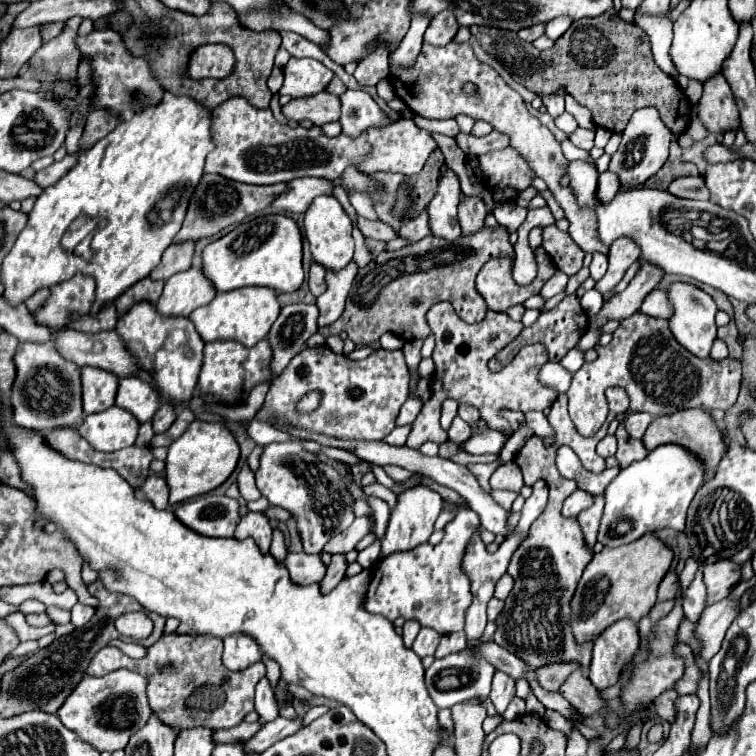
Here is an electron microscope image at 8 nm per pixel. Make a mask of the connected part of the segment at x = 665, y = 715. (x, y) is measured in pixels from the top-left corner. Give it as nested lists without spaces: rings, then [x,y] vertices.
[[[668,690],[662,693],[655,701],[654,710],[656,714],[669,723],[674,721],[676,714],[674,703],[678,696],[679,694],[675,690]]]

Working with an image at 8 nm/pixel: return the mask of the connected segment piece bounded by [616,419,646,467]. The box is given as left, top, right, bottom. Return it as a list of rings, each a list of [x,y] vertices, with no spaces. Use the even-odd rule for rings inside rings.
[[[624,419],[620,421],[618,427],[618,451],[616,451],[616,459],[620,461],[622,467],[626,467],[632,461],[642,459],[642,455],[646,455],[646,449],[642,445],[642,441],[634,440],[625,432]]]

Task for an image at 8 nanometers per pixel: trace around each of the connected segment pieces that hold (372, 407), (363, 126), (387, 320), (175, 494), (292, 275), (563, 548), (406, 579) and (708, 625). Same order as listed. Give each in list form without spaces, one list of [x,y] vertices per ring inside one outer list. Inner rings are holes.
[[[328,345],[304,347],[286,365],[280,377],[268,389],[266,401],[256,413],[256,419],[266,421],[274,429],[302,429],[308,433],[326,435],[332,439],[354,441],[378,441],[384,439],[396,425],[398,411],[408,397],[408,367],[400,349],[386,351],[376,349],[362,361],[348,361],[344,355],[336,355]],[[318,389],[324,393],[322,405],[310,415],[298,415],[298,399]]]
[[[346,91],[340,95],[342,115],[340,125],[342,133],[356,139],[370,127],[388,127],[392,125],[390,113],[382,111],[378,103],[366,91]]]
[[[504,225],[482,227],[472,235],[460,235],[456,241],[428,235],[398,251],[384,251],[358,271],[340,319],[322,327],[318,333],[330,337],[344,331],[356,345],[370,345],[388,331],[400,335],[404,341],[424,339],[430,335],[426,313],[440,301],[450,301],[458,317],[466,323],[480,323],[488,305],[476,291],[476,275],[492,257],[512,253],[514,247]]]
[[[194,421],[186,433],[168,447],[166,457],[166,483],[170,487],[170,507],[190,501],[204,493],[210,493],[222,485],[234,471],[240,457],[240,449],[232,433],[222,423]]]
[[[286,215],[256,217],[240,225],[202,251],[202,273],[218,293],[240,287],[260,285],[276,293],[292,293],[304,281],[302,271],[302,235],[298,225]]]
[[[610,387],[606,391],[606,399],[608,399],[608,405],[610,405],[610,413],[608,413],[606,423],[600,427],[598,433],[594,433],[594,437],[582,437],[576,431],[576,427],[574,427],[574,423],[568,415],[566,395],[564,393],[558,395],[558,399],[552,405],[552,411],[548,415],[550,425],[554,427],[554,443],[546,445],[540,437],[532,435],[526,441],[526,445],[518,451],[518,463],[536,463],[536,479],[540,479],[540,477],[546,479],[546,483],[550,487],[550,497],[548,497],[546,509],[533,522],[528,536],[512,555],[508,573],[514,577],[516,583],[514,583],[514,591],[506,599],[504,611],[498,615],[498,629],[496,629],[492,639],[500,647],[518,655],[522,661],[530,663],[532,669],[536,669],[540,665],[556,663],[556,661],[580,661],[582,669],[586,671],[588,665],[590,665],[590,659],[592,659],[592,643],[578,645],[572,639],[572,631],[568,631],[568,619],[570,619],[568,603],[572,599],[572,591],[576,589],[576,583],[578,583],[584,567],[592,559],[592,553],[584,543],[578,521],[570,519],[570,517],[564,517],[562,511],[560,511],[564,499],[572,491],[576,491],[578,485],[576,485],[574,479],[564,479],[558,473],[554,457],[556,457],[556,449],[560,445],[568,445],[580,457],[586,471],[602,473],[606,469],[604,459],[596,453],[596,443],[606,435],[608,423],[618,413],[626,413],[626,409],[630,407],[628,393],[620,387]]]
[[[442,501],[442,511],[454,513],[454,519],[444,527],[444,539],[438,545],[424,543],[408,553],[402,551],[382,557],[376,563],[364,601],[370,613],[384,615],[390,621],[396,617],[418,619],[422,627],[432,627],[442,635],[462,631],[464,611],[470,603],[470,583],[460,567],[460,559],[468,539],[480,527],[480,519],[472,507],[450,501]]]
[[[722,599],[720,603],[714,603],[712,607],[706,607],[696,623],[696,639],[700,641],[700,657],[710,663],[710,659],[718,653],[724,633],[738,615],[736,601]]]

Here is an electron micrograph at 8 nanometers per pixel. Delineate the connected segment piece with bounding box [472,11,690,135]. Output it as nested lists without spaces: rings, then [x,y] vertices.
[[[614,11],[572,23],[548,51],[538,51],[532,43],[522,43],[514,31],[484,27],[472,29],[472,33],[482,43],[482,49],[498,57],[512,79],[526,89],[548,95],[560,85],[566,87],[578,103],[592,111],[596,127],[622,133],[632,113],[642,107],[656,107],[664,125],[676,135],[684,133],[690,121],[690,103],[678,83],[654,63],[648,35],[638,25],[626,23],[618,15],[614,21]]]

